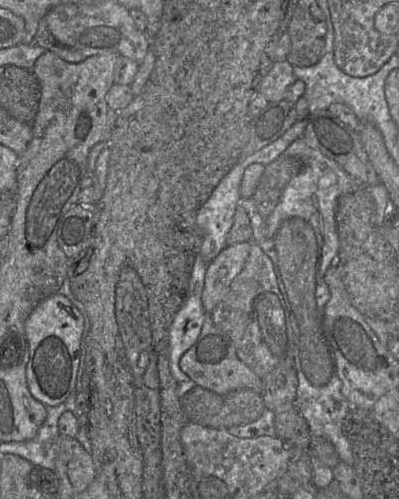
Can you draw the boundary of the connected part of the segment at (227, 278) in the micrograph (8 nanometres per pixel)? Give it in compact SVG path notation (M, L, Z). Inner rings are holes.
M249 243L227 246L207 264L202 304L210 314L227 295L236 276L242 271L249 256Z

